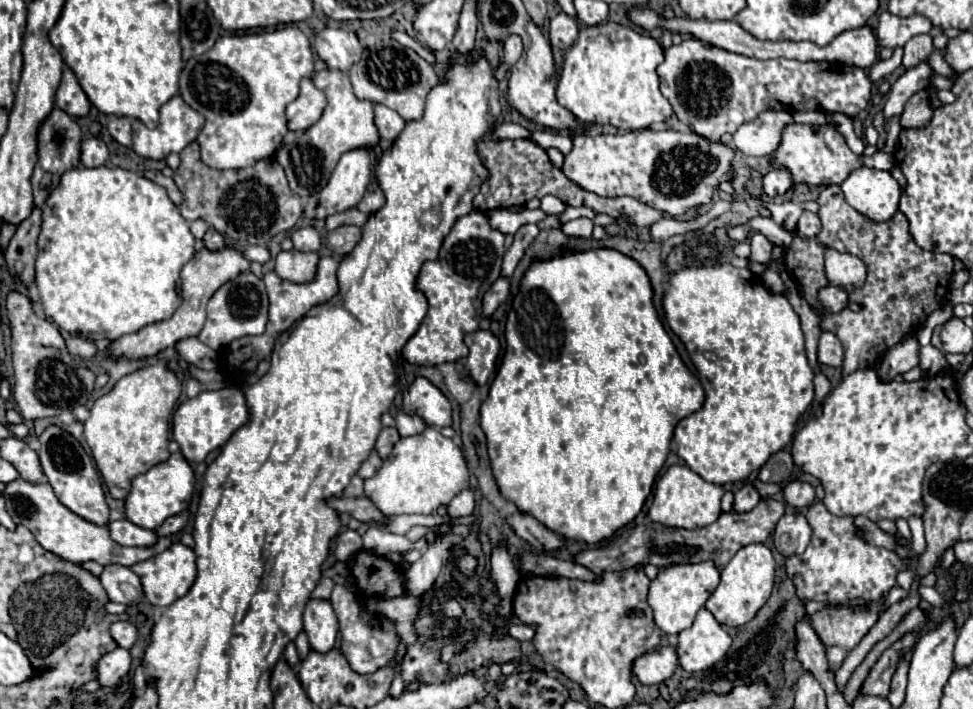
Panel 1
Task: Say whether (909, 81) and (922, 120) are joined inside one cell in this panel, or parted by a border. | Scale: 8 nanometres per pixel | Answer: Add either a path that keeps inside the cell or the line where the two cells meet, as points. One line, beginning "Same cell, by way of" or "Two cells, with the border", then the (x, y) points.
Two cells, with the border (899, 118), (902, 115), (902, 112), (904, 111), (906, 102), (916, 92), (920, 92), (920, 90), (925, 90), (928, 88)

